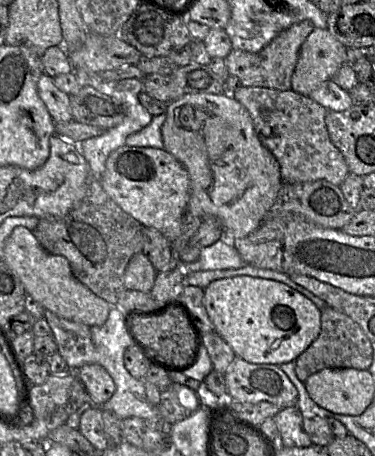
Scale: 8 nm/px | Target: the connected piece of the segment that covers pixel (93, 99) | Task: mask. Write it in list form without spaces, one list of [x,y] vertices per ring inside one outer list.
[[[83,86],[77,94],[69,96],[72,120],[75,122],[108,130],[125,118],[125,108],[120,101],[92,86]]]

